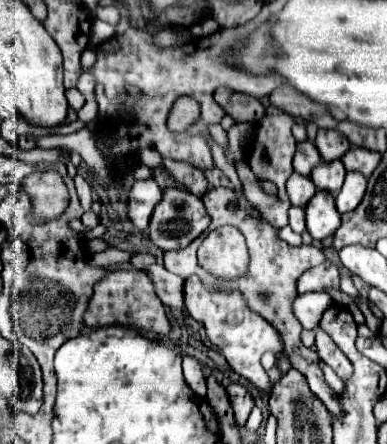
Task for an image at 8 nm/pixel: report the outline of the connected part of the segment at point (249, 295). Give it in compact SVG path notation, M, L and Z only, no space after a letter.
M226 187L210 189L210 191L202 197L202 201L204 201L204 205L206 205L206 211L208 211L208 215L212 217L212 223L210 223L208 231L212 231L212 229L216 229L216 227L220 227L220 225L234 225L234 227L238 227L238 229L242 231L242 235L246 237L246 245L248 245L248 253L250 253L250 265L248 265L246 275L234 279L234 281L230 283L230 287L238 289L238 291L246 297L250 309L258 311L264 319L268 319L268 321L278 329L278 333L280 333L280 337L282 337L282 341L284 341L284 351L290 355L291 366L294 369L298 369L298 371L308 379L308 385L310 385L312 393L314 393L318 399L322 399L322 403L328 407L328 411L330 411L334 417L338 417L338 415L340 415L338 399L334 397L334 391L332 391L332 389L326 385L326 381L324 381L324 375L322 375L322 371L320 371L320 367L318 367L318 355L300 343L300 331L302 331L302 327L300 327L300 323L296 321L296 317L292 315L292 299L298 295L298 293L296 293L296 281L298 281L298 277L300 277L304 271L308 271L308 269L320 265L326 257L324 257L324 253L322 253L320 249L316 249L314 245L292 247L292 245L288 245L286 241L282 241L282 239L278 237L276 229L270 227L264 219L262 219L262 221L250 219L250 215L248 215L250 205L248 205L246 199L238 199L240 209L238 209L236 213L230 213L230 211L228 211L228 203L234 201L234 199L236 199L236 193L234 193L232 189L226 189Z

